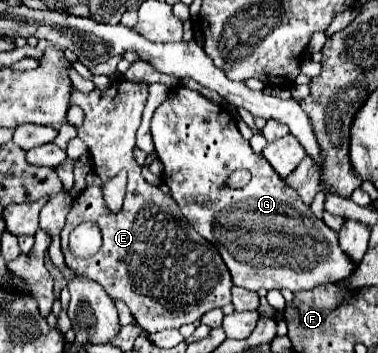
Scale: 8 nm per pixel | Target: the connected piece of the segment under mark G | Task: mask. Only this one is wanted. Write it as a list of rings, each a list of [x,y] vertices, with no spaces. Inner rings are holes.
[[[178,85],[156,109],[150,131],[156,155],[164,165],[162,179],[170,187],[172,197],[178,203],[182,215],[188,219],[188,223],[204,239],[216,245],[232,275],[234,285],[244,287],[248,291],[308,291],[318,285],[342,281],[354,271],[350,259],[346,257],[346,253],[342,253],[338,245],[338,235],[332,229],[326,229],[326,223],[314,217],[308,205],[298,201],[298,195],[278,177],[278,173],[274,173],[264,155],[258,155],[250,149],[250,143],[240,135],[234,117],[224,107],[214,105],[200,93]],[[236,169],[248,169],[252,173],[252,181],[242,189],[232,189],[226,183]]]

